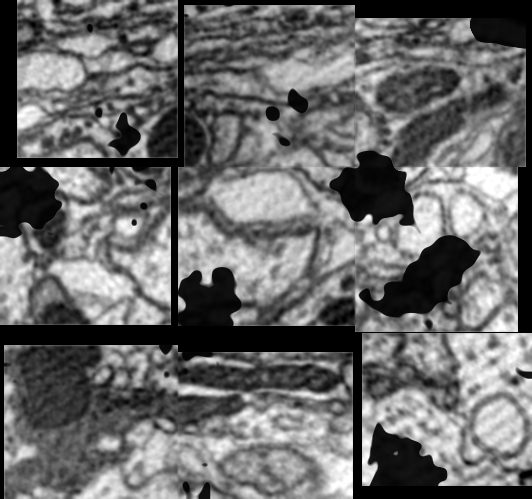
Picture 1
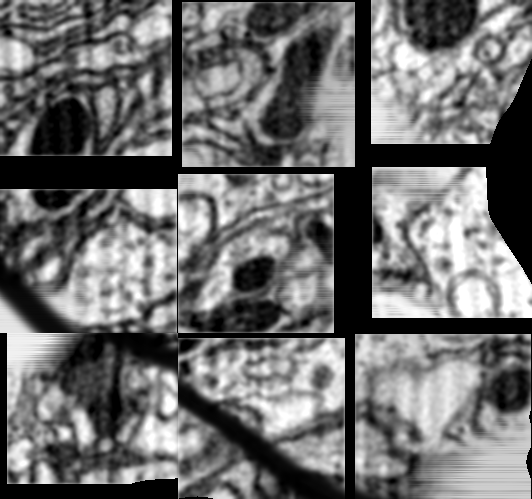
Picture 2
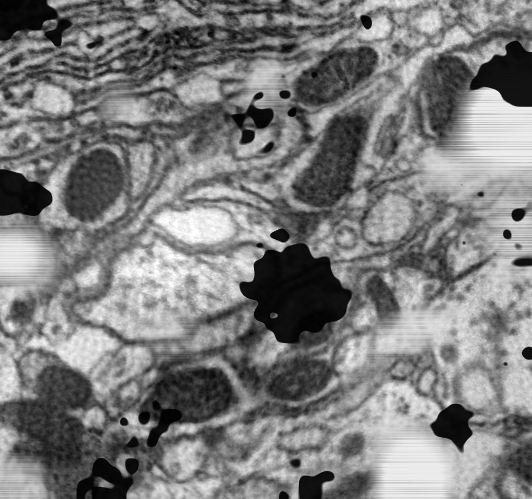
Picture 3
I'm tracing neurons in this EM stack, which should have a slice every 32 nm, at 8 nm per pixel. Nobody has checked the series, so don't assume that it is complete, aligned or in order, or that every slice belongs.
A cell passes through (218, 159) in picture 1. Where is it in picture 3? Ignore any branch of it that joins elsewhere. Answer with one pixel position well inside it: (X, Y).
(140, 158)

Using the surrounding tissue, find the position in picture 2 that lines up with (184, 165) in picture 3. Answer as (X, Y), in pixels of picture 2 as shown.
(147, 99)

